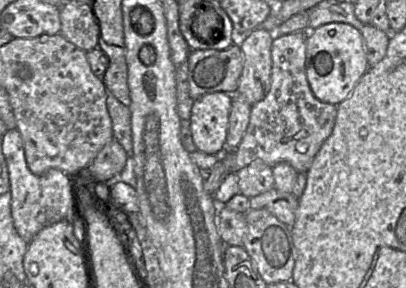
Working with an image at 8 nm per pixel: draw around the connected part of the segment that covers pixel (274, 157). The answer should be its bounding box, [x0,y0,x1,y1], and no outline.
[219,30,337,173]

